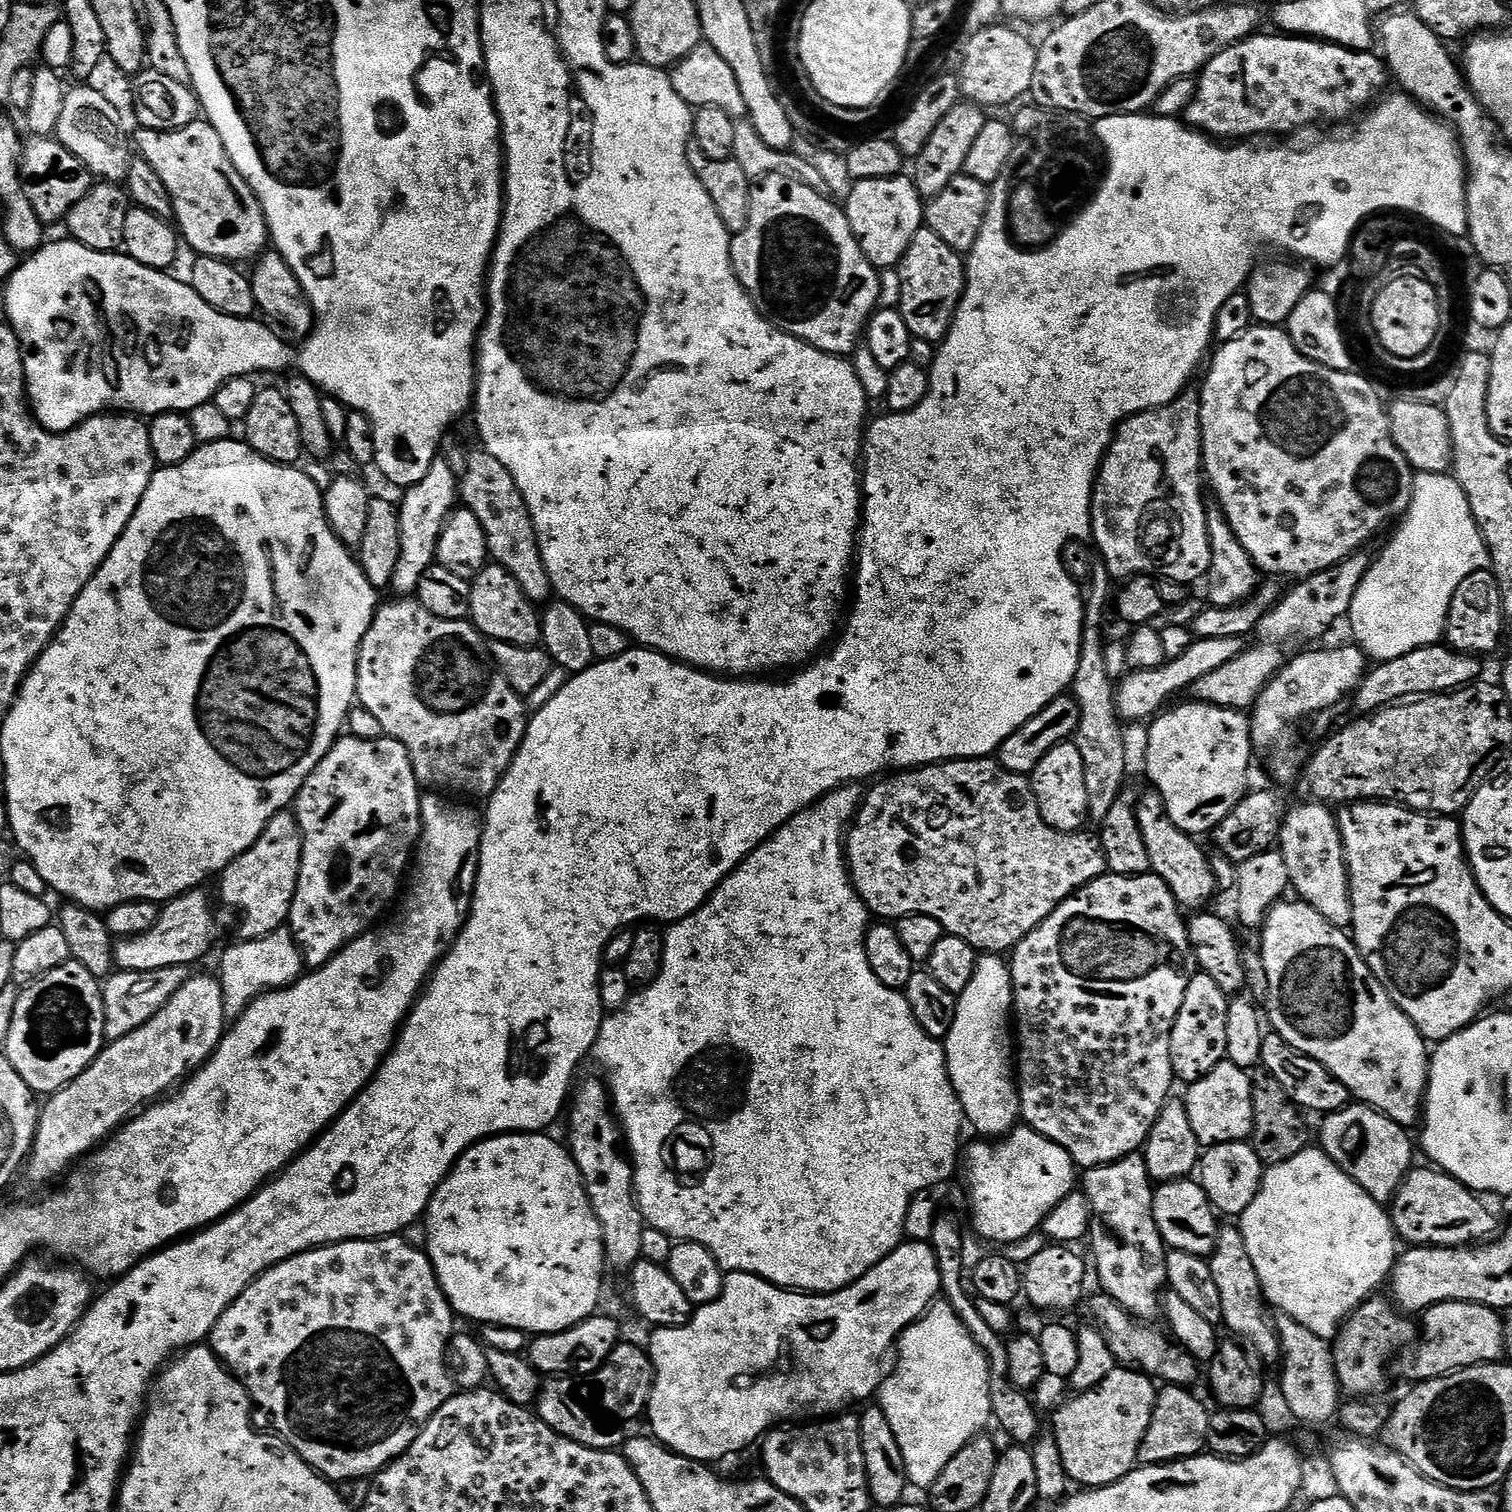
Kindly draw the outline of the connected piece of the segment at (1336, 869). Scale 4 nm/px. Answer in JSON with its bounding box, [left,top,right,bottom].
[1278,802,1352,930]

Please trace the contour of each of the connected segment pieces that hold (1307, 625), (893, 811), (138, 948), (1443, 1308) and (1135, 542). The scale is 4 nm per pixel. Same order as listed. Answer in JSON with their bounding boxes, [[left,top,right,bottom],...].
[[1191,550,1370,709],[846,758,1108,954],[115,887,220,972],[1401,1300,1504,1382],[1091,398,1210,586]]

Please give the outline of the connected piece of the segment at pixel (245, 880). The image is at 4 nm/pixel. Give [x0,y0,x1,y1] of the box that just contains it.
[218,810,302,940]

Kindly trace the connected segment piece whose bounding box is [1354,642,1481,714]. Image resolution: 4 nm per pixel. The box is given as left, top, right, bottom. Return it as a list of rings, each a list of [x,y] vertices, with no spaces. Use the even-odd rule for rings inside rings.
[[[1444,642],[1410,650],[1410,654],[1402,654],[1402,658],[1385,660],[1369,667],[1364,680],[1354,693],[1357,708],[1355,711],[1367,714],[1409,698],[1435,696],[1454,692],[1458,688],[1467,688],[1469,684],[1477,683],[1481,679],[1480,664],[1481,661],[1471,652],[1458,652]]]

